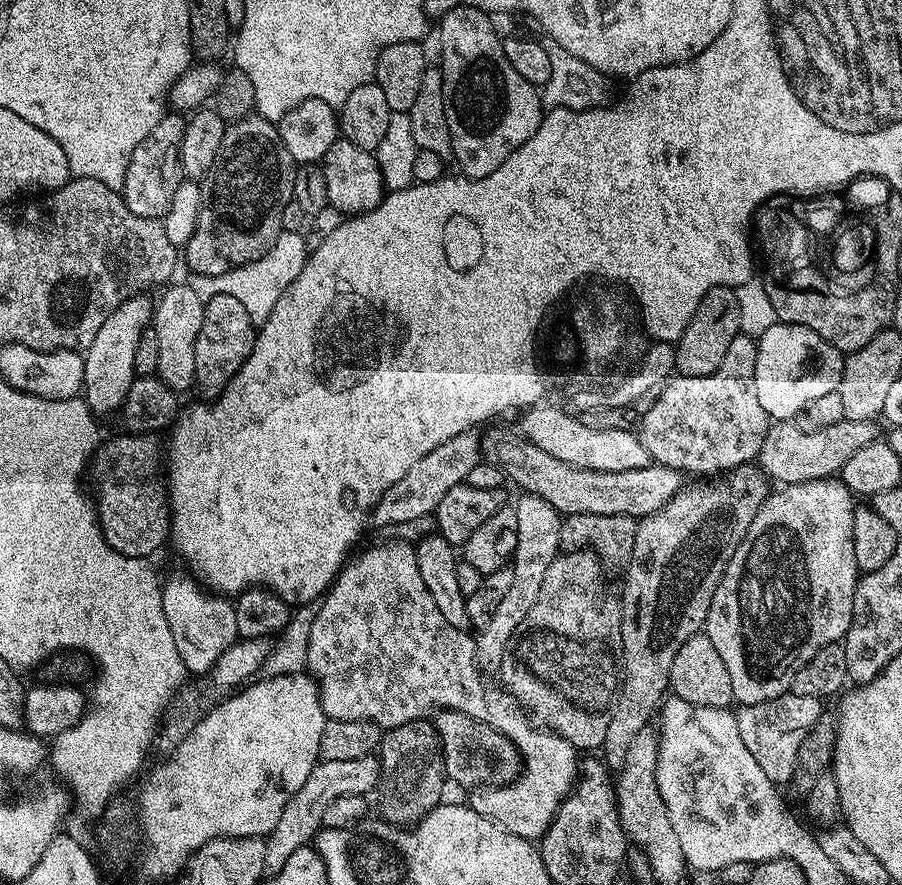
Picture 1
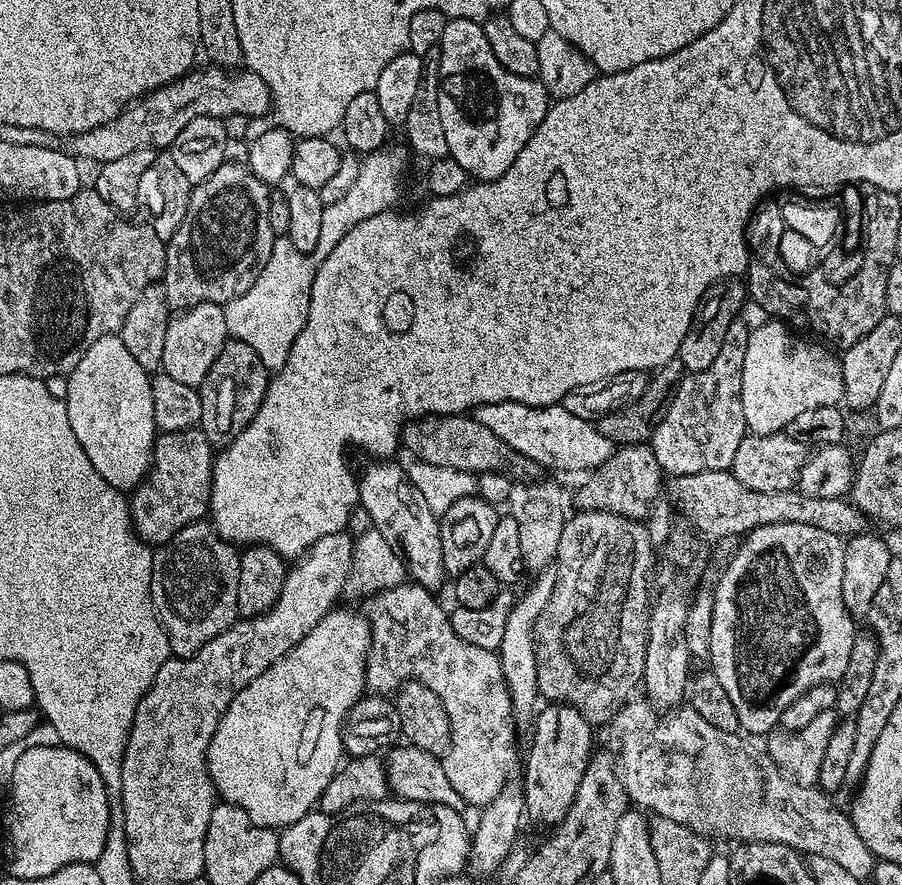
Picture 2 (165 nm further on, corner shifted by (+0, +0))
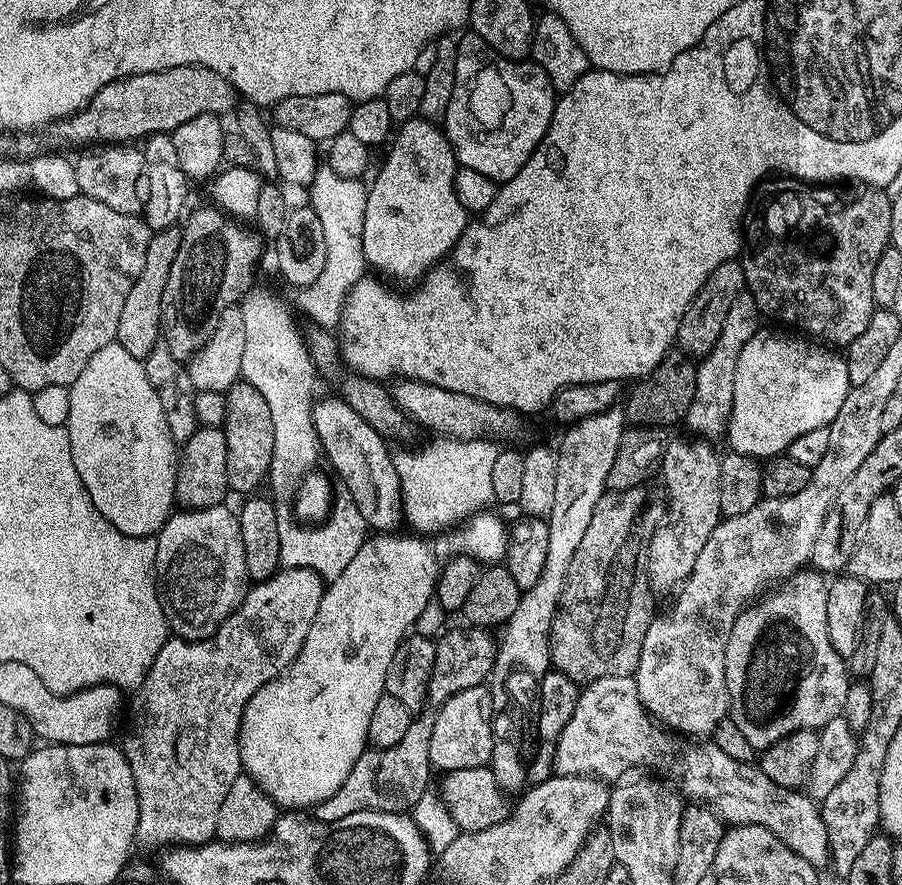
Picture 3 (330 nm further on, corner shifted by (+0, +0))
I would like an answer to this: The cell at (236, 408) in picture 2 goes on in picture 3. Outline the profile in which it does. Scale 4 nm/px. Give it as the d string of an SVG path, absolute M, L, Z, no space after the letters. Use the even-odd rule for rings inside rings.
M247 382L231 384L227 392L224 393L224 401L226 402L226 414L224 415L222 427L224 429L224 437L226 438L226 450L228 451L226 454L226 478L228 479L228 486L233 493L248 492L244 494L252 494L259 489L256 487L258 487L260 483L265 483L265 481L268 480L268 472L272 469L272 455L274 454L274 422L270 422L270 409L266 407L266 398L262 398L262 394L258 394L258 390Z

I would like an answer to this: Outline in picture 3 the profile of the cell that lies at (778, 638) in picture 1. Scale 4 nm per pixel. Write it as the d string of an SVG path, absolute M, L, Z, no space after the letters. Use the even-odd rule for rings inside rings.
M808 571L793 572L783 582L777 583L771 590L765 591L755 602L749 603L744 611L738 614L734 626L728 632L728 641L726 642L726 690L730 701L730 719L736 723L738 730L742 730L746 742L750 742L750 746L754 750L766 749L774 742L781 740L783 736L789 736L791 732L797 732L803 728L819 730L824 727L826 722L830 722L835 716L841 715L846 706L846 690L850 683L850 673L845 657L840 656L838 650L832 645L826 624L826 598L828 597L829 581L819 571Z

